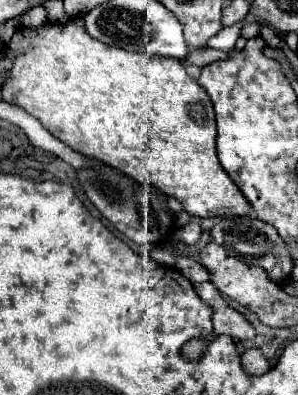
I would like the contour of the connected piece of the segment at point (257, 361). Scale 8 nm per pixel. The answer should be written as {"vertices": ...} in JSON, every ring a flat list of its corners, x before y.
{"vertices":[[248,349,242,355,242,365,244,365,244,371,248,371,250,375,264,375,270,371,270,363,260,349]]}

